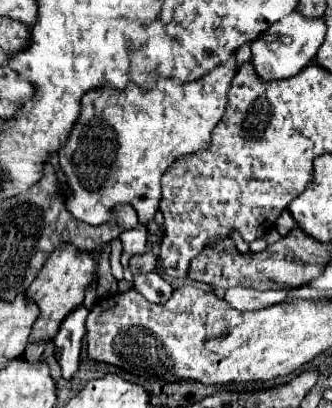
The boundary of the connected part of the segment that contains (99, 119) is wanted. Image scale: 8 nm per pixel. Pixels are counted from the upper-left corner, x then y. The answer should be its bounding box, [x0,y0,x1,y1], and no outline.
[59,56,235,226]

